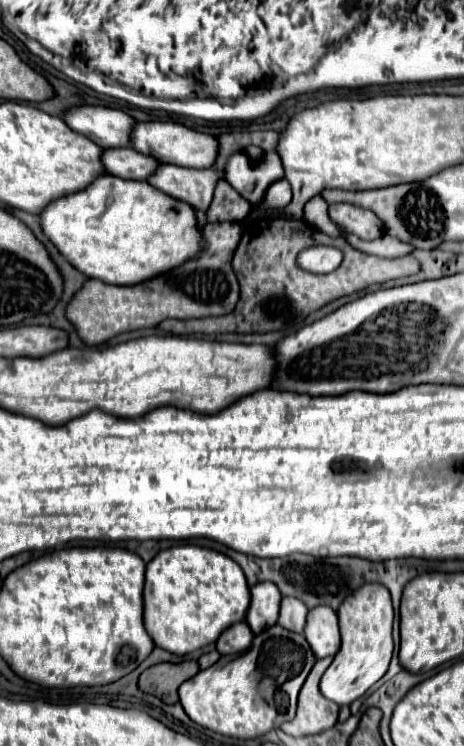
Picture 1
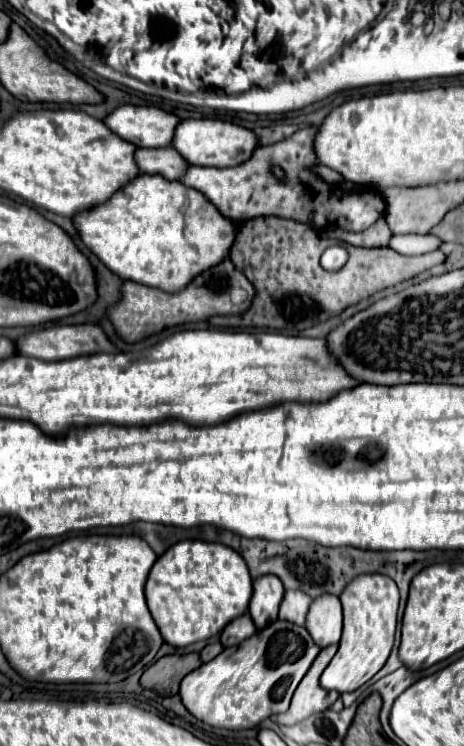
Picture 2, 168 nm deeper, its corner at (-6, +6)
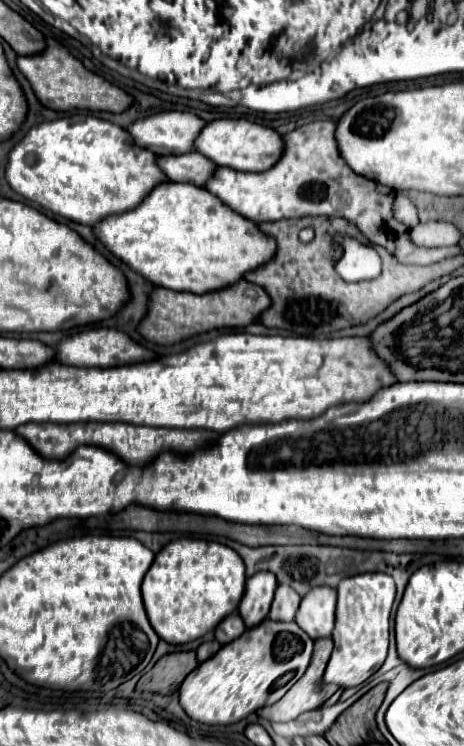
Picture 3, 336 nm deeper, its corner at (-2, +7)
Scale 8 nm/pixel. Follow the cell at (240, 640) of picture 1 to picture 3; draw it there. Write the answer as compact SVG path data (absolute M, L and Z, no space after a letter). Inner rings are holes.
M234 612L234 614L230 614L228 618L224 618L224 620L216 626L216 640L218 640L220 644L228 644L228 642L236 640L244 630L246 630L244 620L240 618L238 612Z

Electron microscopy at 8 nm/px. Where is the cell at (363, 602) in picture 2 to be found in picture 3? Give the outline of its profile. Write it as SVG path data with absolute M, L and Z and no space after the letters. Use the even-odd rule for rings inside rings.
M368 572L344 578L336 590L336 628L332 632L334 650L324 672L324 682L336 684L340 688L350 688L370 678L386 658L390 610L394 604L396 586L392 576L382 572Z

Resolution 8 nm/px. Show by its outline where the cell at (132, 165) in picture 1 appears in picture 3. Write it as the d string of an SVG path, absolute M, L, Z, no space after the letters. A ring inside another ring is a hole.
M188 152L180 156L156 156L158 168L172 182L188 182L202 186L208 180L208 170L212 170L212 162L208 162L202 154Z

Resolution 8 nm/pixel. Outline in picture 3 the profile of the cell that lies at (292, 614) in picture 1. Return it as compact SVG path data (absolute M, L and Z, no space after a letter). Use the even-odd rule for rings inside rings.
M278 586L268 618L276 622L292 622L296 616L298 604L300 604L300 596L296 594L296 590L292 590L290 586Z

